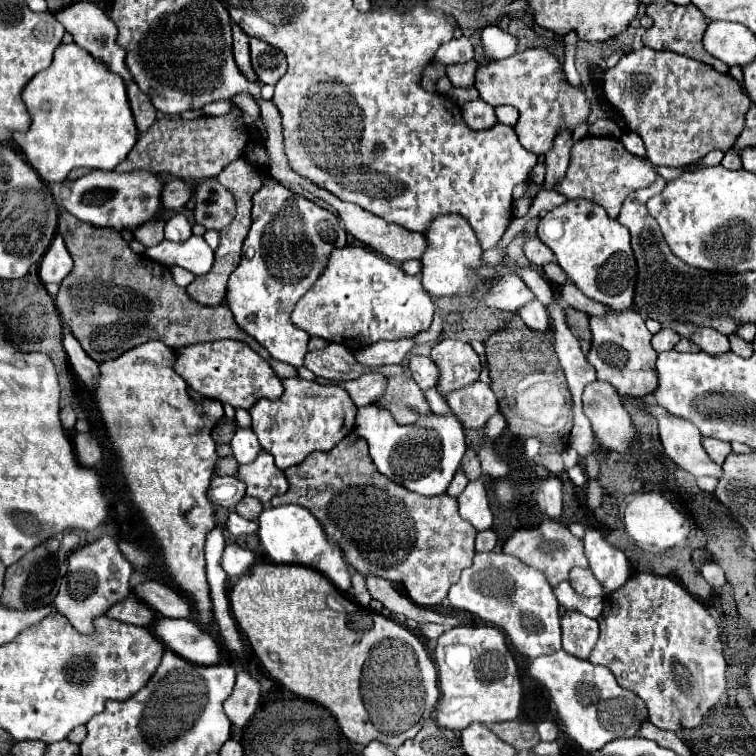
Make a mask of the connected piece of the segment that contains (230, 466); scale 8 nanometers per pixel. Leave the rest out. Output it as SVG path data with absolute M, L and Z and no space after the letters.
M232 455L218 459L218 463L216 463L216 475L236 475L236 471L238 471L238 463L234 461Z

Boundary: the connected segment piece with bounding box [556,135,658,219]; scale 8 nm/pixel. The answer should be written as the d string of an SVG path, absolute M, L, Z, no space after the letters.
M592 137L576 141L570 153L570 167L566 177L556 185L556 191L566 195L568 199L588 199L606 209L608 217L616 219L620 207L630 191L650 187L656 181L658 173L654 165L648 163L646 157L638 157L626 151L620 139L616 137Z

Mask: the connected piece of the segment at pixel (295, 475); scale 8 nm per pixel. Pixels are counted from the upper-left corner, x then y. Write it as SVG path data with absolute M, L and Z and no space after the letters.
M358 437L354 443L352 443L352 439L342 439L332 451L326 451L326 453L316 451L316 453L308 455L308 459L304 459L304 463L288 467L284 471L284 475L286 475L290 487L284 495L276 495L270 501L274 507L280 507L284 503L296 503L300 507L308 507L308 511L312 511L312 515L324 527L326 537L344 551L346 561L358 573L362 573L366 577L376 575L376 577L390 579L394 583L402 583L408 597L418 605L424 605L424 607L440 605L446 599L448 589L456 583L456 579L460 579L462 569L472 565L472 559L476 553L474 551L476 529L468 521L464 521L458 513L456 499L468 485L468 479L464 477L464 473L460 469L454 475L454 479L446 491L450 497L448 495L422 497L422 495L412 493L406 487L396 485L390 479L386 479L374 467L366 441L362 437Z

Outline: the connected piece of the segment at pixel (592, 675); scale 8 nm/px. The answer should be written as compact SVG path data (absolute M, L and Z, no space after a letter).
M566 651L536 657L528 665L528 675L548 689L558 707L564 733L586 753L594 753L618 737L636 737L640 725L646 721L648 713L638 695L622 689L606 667L592 667L590 661L572 657Z

